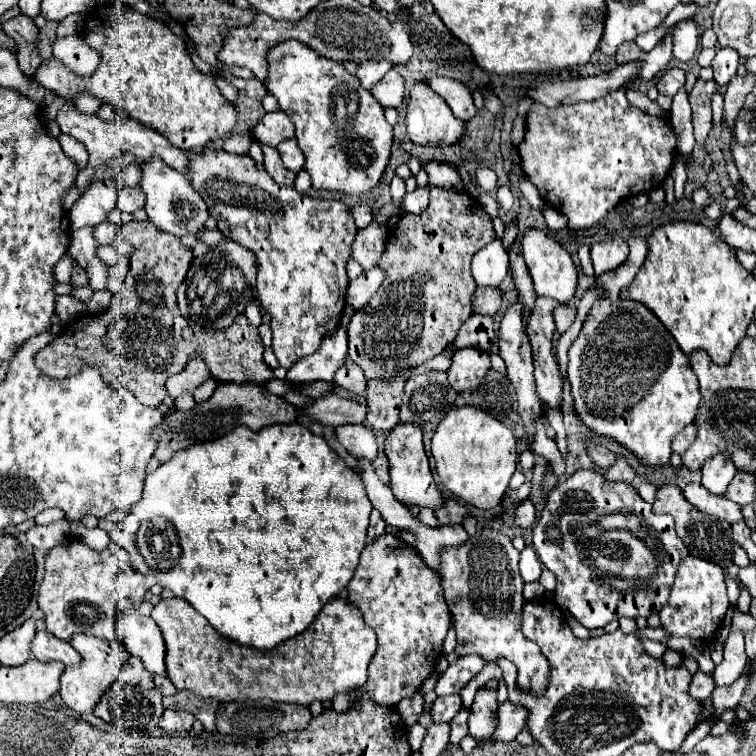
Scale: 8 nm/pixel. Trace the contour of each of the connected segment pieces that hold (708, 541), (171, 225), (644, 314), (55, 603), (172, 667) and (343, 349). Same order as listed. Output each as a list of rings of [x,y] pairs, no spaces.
[[[664,484],[658,488],[656,492],[656,502],[652,506],[652,510],[656,514],[670,514],[676,522],[676,532],[682,538],[682,542],[690,548],[692,556],[698,556],[702,560],[710,560],[722,568],[728,568],[732,564],[736,564],[738,568],[750,564],[748,556],[744,554],[744,550],[734,544],[732,540],[732,532],[730,532],[730,524],[726,524],[724,520],[718,520],[714,516],[706,516],[702,512],[698,512],[692,504],[686,502],[686,498],[682,496],[682,490],[676,484]]]
[[[154,158],[150,162],[142,164],[142,182],[140,188],[146,192],[146,214],[148,220],[152,224],[156,224],[160,230],[170,232],[178,238],[186,236],[186,234],[198,234],[204,230],[206,220],[210,218],[210,212],[206,208],[206,202],[202,200],[202,196],[198,196],[198,192],[194,192],[192,184],[188,178],[184,178],[184,174],[172,170],[170,166],[162,164],[162,160]]]
[[[598,300],[592,306],[580,336],[570,346],[568,380],[576,400],[576,412],[582,422],[594,430],[594,436],[616,440],[648,466],[662,466],[670,460],[672,438],[694,420],[700,404],[698,380],[690,368],[688,356],[680,350],[658,316],[634,300]]]
[[[68,538],[46,556],[46,576],[38,604],[46,614],[46,630],[56,638],[70,640],[72,634],[82,632],[114,640],[118,638],[114,628],[118,610],[124,612],[140,602],[152,584],[156,584],[154,576],[142,576],[130,568],[128,552],[120,544],[110,542],[106,550],[98,552],[78,538]]]
[[[182,598],[160,600],[152,610],[152,618],[166,640],[166,672],[172,684],[178,690],[190,690],[200,698],[214,698],[218,702],[270,698],[310,706],[314,700],[332,700],[366,684],[366,670],[376,652],[374,630],[362,620],[362,612],[348,598],[328,602],[306,632],[274,650],[246,648],[222,638]]]
[[[336,330],[330,336],[326,336],[326,340],[322,340],[322,348],[318,348],[318,352],[298,360],[298,364],[294,364],[294,368],[288,370],[286,380],[330,382],[346,358],[348,358],[348,334],[346,330]]]

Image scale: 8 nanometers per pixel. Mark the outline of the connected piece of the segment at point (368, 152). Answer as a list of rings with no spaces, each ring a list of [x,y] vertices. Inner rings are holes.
[[[288,40],[268,52],[266,90],[278,98],[280,110],[286,112],[290,120],[294,120],[296,140],[306,156],[304,170],[310,174],[314,190],[364,196],[376,188],[392,156],[392,126],[384,118],[384,108],[370,92],[360,86],[356,76],[348,74],[340,62],[328,60],[306,48],[306,44]]]

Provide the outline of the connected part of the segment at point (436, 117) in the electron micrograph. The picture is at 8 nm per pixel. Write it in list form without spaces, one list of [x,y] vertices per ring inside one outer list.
[[[416,82],[410,90],[406,128],[418,146],[448,146],[464,134],[464,122],[454,118],[448,104],[432,88],[426,88],[426,82]]]

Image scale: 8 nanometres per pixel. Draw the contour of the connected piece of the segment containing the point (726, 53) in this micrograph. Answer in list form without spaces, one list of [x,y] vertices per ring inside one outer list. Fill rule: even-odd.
[[[722,48],[716,52],[712,60],[712,70],[714,70],[714,80],[718,86],[726,86],[730,82],[730,78],[738,70],[738,62],[740,62],[740,56],[732,48]]]

